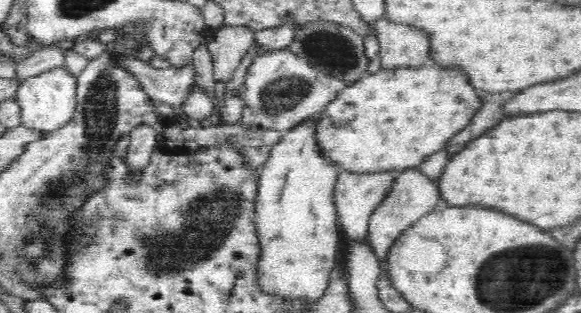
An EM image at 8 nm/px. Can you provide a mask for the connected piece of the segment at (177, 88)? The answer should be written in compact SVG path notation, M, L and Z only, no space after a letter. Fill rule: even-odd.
M121 57L118 61L134 73L134 77L142 83L142 90L150 95L154 104L167 104L178 111L191 86L196 83L196 70L199 68L192 62L161 69L140 59Z

